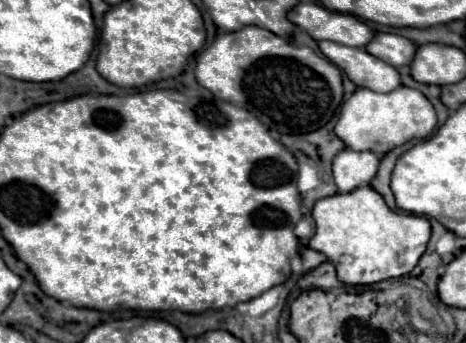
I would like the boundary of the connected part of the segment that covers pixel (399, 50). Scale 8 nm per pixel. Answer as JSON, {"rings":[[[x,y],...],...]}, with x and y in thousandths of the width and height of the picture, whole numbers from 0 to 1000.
{"rings":[[[807,96],[803,114],[785,131],[785,149],[820,178],[833,178],[841,195],[880,190],[884,166],[893,160],[893,131],[850,96]]]}

